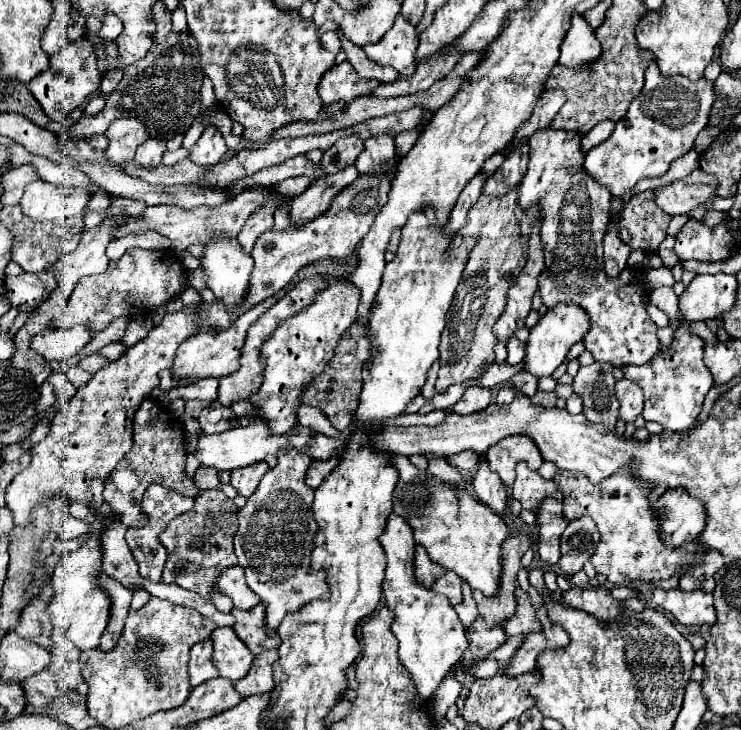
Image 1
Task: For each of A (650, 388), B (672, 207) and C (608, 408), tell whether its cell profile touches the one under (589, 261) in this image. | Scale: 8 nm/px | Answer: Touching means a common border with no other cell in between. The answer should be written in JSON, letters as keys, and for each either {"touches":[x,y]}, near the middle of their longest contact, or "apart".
{"A":{"touches":[643,363]},"B":"apart","C":{"touches":[604,362]}}

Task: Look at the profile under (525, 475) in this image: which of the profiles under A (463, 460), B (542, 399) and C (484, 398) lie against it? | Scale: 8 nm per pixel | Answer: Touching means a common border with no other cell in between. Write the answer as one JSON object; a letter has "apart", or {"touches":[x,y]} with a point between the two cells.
{"A":"apart","B":"apart","C":"apart"}

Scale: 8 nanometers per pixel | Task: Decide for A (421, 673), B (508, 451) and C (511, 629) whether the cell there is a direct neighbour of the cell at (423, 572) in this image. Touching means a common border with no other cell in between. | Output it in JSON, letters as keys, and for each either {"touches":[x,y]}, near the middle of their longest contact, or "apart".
{"A":{"touches":[414,572]},"B":"apart","C":"apart"}

